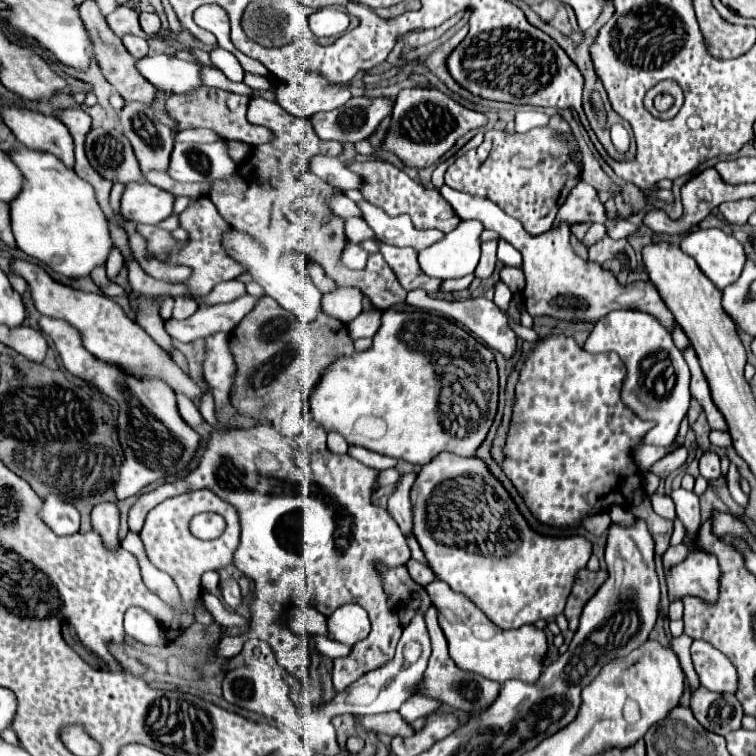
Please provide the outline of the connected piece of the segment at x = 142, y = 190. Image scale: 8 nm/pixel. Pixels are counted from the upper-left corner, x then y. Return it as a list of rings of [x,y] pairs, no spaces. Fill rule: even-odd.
[[[146,181],[140,183],[128,183],[122,195],[122,215],[136,223],[148,223],[158,225],[166,217],[172,215],[174,209],[174,195],[154,187]]]

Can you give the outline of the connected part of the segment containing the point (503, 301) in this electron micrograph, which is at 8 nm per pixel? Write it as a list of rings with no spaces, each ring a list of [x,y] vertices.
[[[496,281],[496,283],[494,283],[494,303],[496,303],[504,313],[506,313],[506,305],[508,305],[510,297],[512,297],[512,291],[508,289],[508,285],[502,283],[502,281]]]

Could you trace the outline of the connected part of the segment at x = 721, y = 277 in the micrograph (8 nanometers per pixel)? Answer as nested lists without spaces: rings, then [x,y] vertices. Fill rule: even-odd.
[[[694,229],[684,237],[680,249],[698,263],[718,289],[732,285],[746,265],[742,243],[720,229]]]

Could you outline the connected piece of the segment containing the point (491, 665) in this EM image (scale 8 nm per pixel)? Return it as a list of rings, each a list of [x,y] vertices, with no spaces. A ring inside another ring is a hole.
[[[434,579],[426,585],[426,591],[432,603],[438,607],[438,621],[448,639],[450,659],[462,671],[478,673],[486,679],[504,683],[508,679],[520,679],[526,683],[536,683],[544,671],[544,657],[548,651],[548,639],[542,629],[534,625],[522,625],[518,629],[500,631],[494,623],[486,619],[486,615],[470,603],[468,597],[454,593],[444,581]],[[478,625],[478,631],[476,631]],[[484,629],[484,633],[480,633]]]

